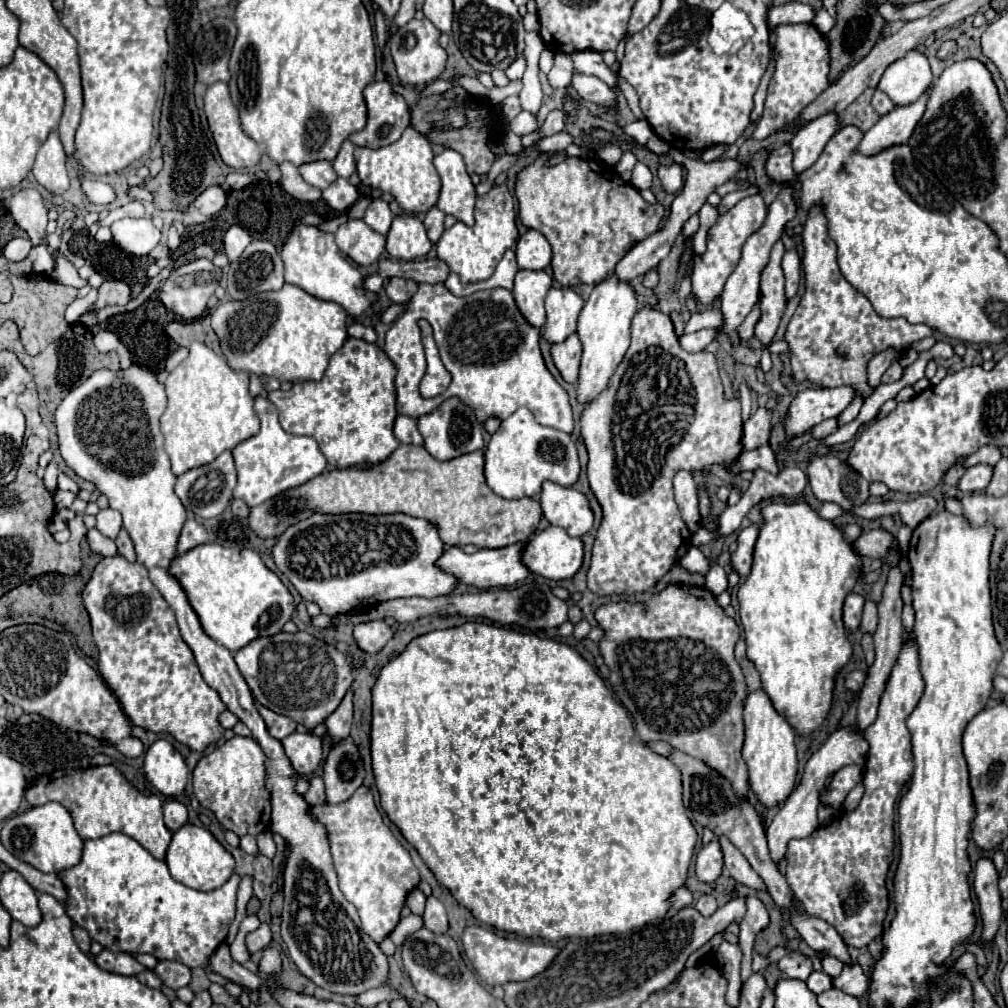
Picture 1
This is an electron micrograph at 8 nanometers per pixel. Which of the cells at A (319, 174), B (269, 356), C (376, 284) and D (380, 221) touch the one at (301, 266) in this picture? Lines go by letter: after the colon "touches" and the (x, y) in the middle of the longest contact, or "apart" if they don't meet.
A: apart
B: touches (320, 298)
C: touches (366, 288)
D: apart

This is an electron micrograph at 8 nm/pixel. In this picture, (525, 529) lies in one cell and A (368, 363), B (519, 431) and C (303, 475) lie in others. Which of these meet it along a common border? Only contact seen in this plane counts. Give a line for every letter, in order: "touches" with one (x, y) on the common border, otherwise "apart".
A: touches (367, 466)
B: touches (494, 491)
C: touches (289, 488)

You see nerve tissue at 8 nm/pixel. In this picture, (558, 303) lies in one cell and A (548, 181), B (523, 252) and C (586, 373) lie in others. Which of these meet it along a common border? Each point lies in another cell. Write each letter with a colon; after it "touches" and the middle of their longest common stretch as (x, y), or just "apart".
A: touches (565, 286)
B: apart
C: touches (578, 316)

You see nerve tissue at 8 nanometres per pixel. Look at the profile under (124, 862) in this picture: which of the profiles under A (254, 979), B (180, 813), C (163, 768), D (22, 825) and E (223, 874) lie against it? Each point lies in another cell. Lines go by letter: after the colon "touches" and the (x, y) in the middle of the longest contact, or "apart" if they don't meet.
A: touches (212, 953)
B: apart
C: apart
D: touches (78, 861)
E: touches (190, 886)

